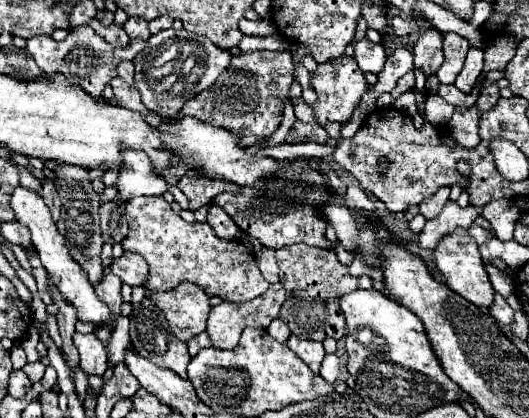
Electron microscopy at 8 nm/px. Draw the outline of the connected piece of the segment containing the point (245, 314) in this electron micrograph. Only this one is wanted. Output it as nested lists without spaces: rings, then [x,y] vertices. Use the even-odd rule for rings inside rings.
[[[281,283],[271,285],[263,295],[255,297],[253,301],[247,303],[231,303],[231,301],[221,301],[219,305],[211,307],[209,319],[207,319],[207,333],[211,337],[211,345],[217,349],[233,349],[239,343],[239,337],[245,327],[257,327],[257,329],[267,329],[267,325],[279,317],[279,309],[285,301],[285,289]]]

